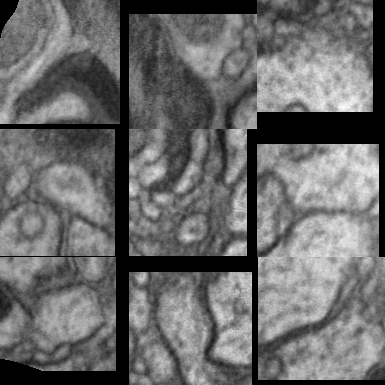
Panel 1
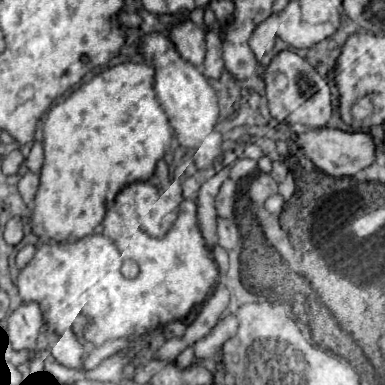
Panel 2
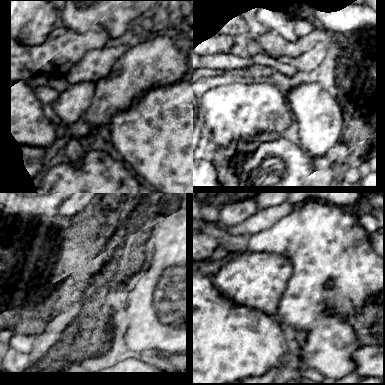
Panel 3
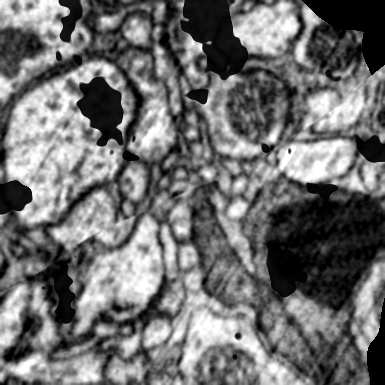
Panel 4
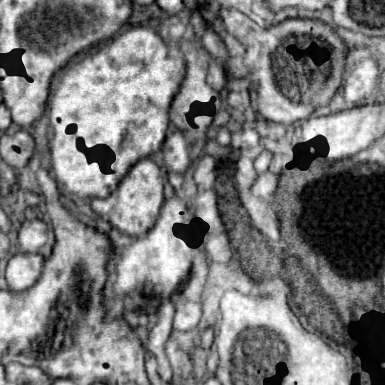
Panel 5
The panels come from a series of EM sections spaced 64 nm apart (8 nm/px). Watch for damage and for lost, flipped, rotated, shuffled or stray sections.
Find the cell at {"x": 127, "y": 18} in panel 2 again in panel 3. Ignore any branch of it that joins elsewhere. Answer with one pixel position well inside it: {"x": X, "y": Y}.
{"x": 74, "y": 154}

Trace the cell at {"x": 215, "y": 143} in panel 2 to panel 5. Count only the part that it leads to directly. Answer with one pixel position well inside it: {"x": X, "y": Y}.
{"x": 176, "y": 149}

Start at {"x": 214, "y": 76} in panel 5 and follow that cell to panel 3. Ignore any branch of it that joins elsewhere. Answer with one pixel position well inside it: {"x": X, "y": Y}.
{"x": 94, "y": 65}

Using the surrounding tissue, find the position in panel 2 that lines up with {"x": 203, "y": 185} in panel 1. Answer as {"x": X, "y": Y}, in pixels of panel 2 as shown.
{"x": 210, "y": 192}

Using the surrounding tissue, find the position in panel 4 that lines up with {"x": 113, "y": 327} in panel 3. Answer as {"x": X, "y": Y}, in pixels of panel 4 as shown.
{"x": 219, "y": 304}

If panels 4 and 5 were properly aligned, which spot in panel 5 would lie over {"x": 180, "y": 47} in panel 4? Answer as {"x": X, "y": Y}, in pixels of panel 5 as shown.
{"x": 216, "y": 13}

